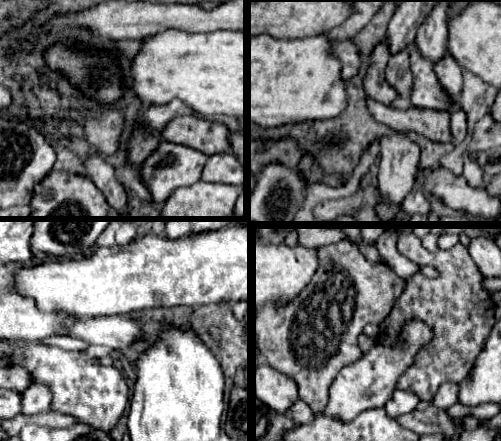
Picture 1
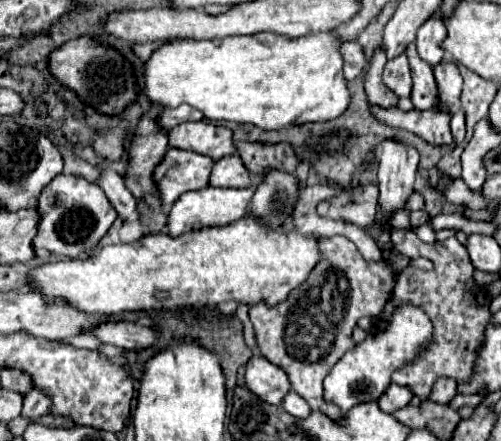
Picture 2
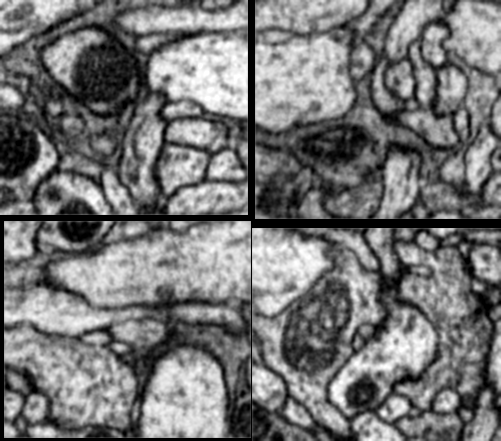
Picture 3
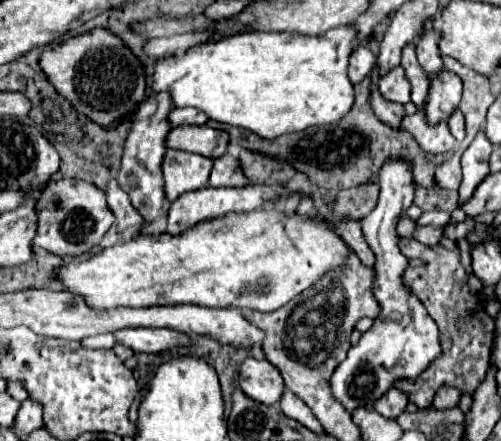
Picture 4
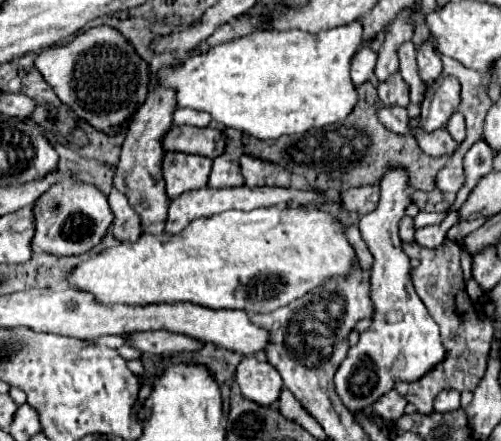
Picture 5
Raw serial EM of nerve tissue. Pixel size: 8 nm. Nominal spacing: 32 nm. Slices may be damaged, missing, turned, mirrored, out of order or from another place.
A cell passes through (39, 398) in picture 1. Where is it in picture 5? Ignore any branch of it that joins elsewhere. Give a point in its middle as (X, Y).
(26, 422)

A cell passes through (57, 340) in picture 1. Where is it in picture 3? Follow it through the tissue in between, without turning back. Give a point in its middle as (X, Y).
(98, 338)

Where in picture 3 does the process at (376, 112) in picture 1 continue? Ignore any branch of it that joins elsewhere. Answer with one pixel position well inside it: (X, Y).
(439, 133)

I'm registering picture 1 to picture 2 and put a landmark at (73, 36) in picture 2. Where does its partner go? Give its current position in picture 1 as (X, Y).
(65, 31)

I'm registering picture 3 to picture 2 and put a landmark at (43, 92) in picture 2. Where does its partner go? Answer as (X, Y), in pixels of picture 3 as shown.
(40, 86)

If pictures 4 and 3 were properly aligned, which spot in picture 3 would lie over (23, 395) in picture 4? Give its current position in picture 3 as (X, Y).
(26, 391)

